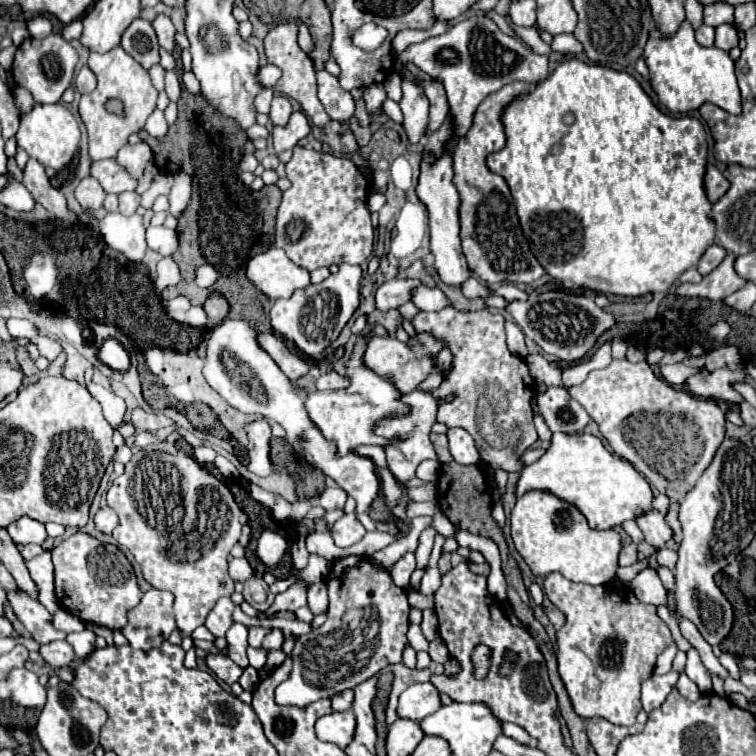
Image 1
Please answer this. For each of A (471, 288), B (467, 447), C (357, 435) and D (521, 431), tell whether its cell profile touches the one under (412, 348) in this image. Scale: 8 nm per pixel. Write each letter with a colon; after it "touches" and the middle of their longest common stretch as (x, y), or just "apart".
A: apart
B: apart
C: touches (376, 371)
D: touches (435, 335)

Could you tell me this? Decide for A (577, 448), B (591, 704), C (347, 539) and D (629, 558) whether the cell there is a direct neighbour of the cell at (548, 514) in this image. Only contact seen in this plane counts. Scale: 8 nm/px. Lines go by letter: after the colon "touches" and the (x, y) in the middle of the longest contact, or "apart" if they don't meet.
A: touches (568, 502)
B: touches (574, 581)
C: apart
D: touches (618, 555)

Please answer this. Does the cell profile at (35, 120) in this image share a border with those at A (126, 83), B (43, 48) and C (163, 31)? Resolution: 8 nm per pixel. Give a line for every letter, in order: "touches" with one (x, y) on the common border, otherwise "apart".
A: touches (78, 119)
B: touches (48, 103)
C: apart

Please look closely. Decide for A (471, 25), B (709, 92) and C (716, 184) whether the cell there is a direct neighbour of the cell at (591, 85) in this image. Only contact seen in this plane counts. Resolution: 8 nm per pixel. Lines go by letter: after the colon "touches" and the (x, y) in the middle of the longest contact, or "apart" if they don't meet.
A: touches (546, 77)
B: touches (679, 114)
C: touches (704, 185)

